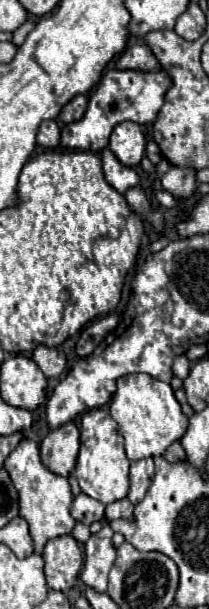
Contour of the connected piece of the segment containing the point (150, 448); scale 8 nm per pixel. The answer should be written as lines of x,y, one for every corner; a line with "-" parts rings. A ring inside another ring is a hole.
129,374
117,380
117,392
111,400
111,418
119,424
125,440
129,460
157,458
187,430
187,416
181,412
179,402
167,382
155,380
147,374

